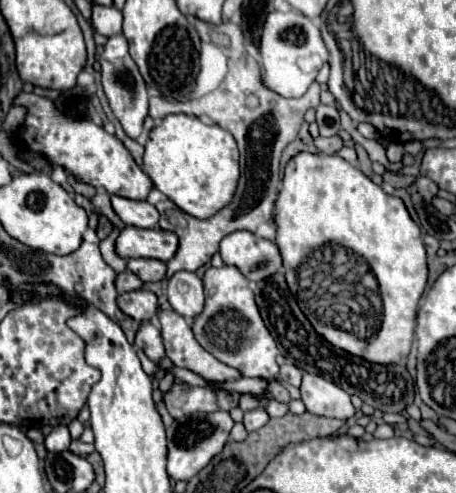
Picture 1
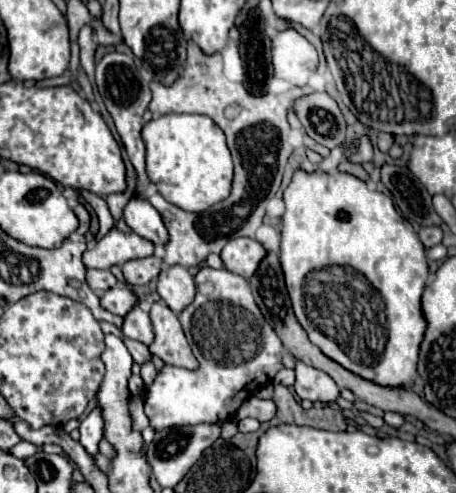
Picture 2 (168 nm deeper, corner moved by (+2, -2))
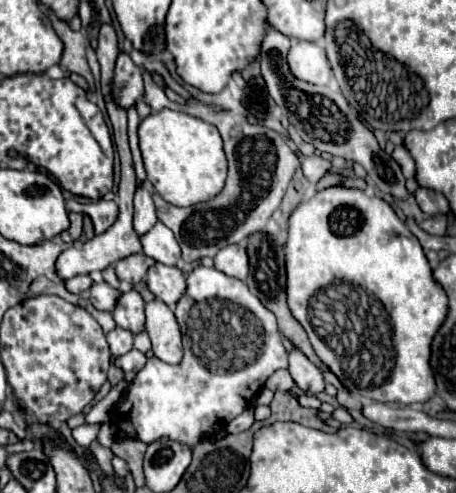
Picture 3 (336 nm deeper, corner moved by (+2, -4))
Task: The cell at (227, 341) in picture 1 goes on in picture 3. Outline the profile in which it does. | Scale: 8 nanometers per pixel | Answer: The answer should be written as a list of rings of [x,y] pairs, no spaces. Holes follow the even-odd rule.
[[[195,267],[187,277],[187,293],[179,299],[175,309],[177,323],[183,333],[183,361],[179,365],[165,365],[157,357],[147,359],[147,365],[135,375],[129,395],[117,407],[115,427],[119,435],[139,439],[143,443],[153,443],[161,437],[175,439],[189,447],[195,447],[197,441],[209,439],[215,433],[223,431],[231,419],[235,419],[263,389],[265,381],[277,371],[287,369],[287,353],[281,345],[281,333],[277,329],[275,315],[267,311],[261,301],[249,291],[249,287],[229,277],[215,267]]]

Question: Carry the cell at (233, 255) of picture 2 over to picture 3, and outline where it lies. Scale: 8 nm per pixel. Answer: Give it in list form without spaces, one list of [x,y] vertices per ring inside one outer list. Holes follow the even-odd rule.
[[[239,243],[223,247],[217,255],[215,255],[215,267],[219,271],[225,271],[229,277],[235,279],[247,279],[247,271],[249,271],[249,259],[247,259],[247,249]]]

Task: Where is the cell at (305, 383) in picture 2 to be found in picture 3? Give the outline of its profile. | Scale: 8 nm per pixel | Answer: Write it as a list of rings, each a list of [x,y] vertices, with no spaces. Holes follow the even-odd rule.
[[[293,349],[289,353],[289,373],[301,391],[305,393],[325,391],[325,379],[321,371],[299,349]]]

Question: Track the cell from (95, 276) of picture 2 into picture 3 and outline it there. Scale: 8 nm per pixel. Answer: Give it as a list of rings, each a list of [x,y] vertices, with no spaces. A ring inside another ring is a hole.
[[[77,275],[73,279],[67,279],[65,281],[65,287],[69,287],[69,291],[77,293],[77,295],[89,295],[89,289],[93,285],[93,279],[89,275]]]

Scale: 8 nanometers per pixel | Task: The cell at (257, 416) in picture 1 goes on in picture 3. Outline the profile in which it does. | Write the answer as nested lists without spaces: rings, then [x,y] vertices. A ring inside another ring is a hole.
[[[247,407],[241,415],[237,415],[237,419],[233,419],[233,421],[227,423],[227,431],[229,433],[241,433],[241,431],[247,431],[253,423],[255,423],[255,419],[253,419],[253,407]]]

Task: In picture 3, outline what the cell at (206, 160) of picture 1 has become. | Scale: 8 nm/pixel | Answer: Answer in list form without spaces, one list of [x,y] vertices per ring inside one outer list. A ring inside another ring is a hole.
[[[163,109],[139,123],[139,147],[147,181],[171,205],[189,207],[217,197],[227,179],[227,157],[223,139],[215,125],[183,111]]]

